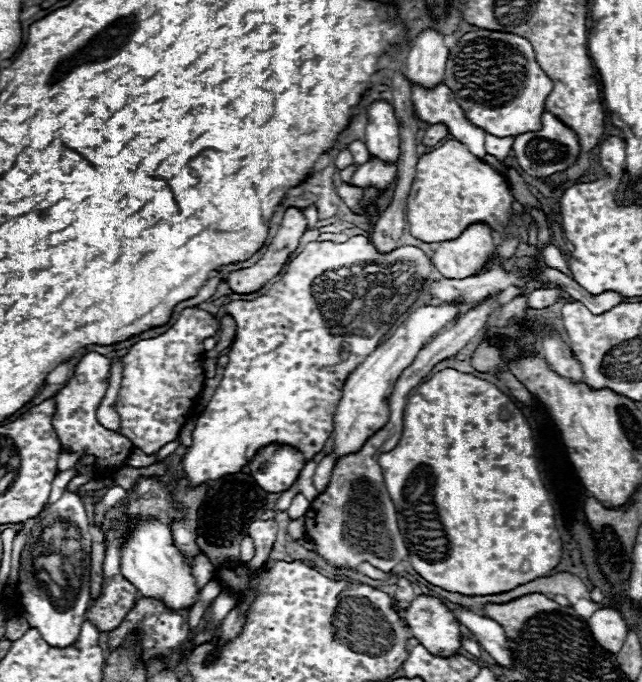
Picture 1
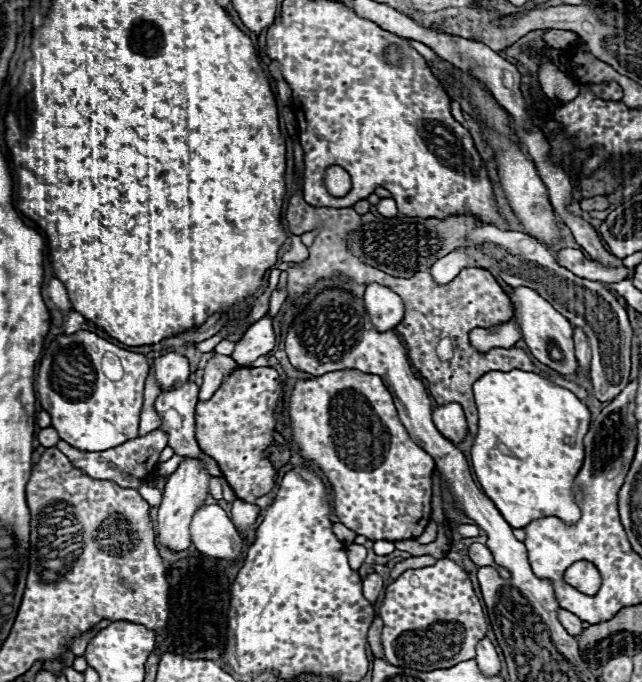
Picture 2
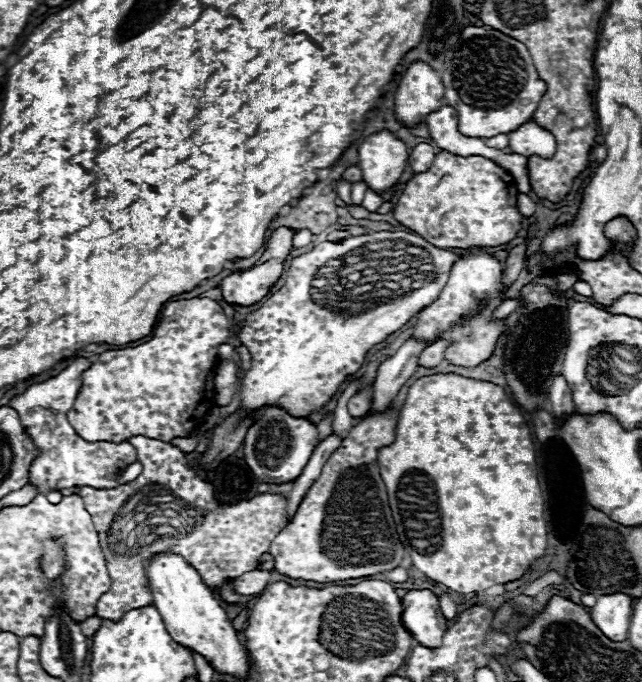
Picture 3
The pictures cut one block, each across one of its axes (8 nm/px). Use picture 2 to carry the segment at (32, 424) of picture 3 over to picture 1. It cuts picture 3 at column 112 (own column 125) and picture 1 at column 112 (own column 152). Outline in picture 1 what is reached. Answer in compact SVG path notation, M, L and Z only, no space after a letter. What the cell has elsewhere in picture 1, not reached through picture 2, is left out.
M90 352L78 362L74 376L68 380L68 384L54 396L56 406L58 406L58 412L54 414L54 430L58 432L58 438L62 440L62 448L74 450L74 452L86 450L84 456L94 454L98 458L96 464L102 468L102 472L112 472L116 468L122 468L126 464L124 460L134 450L130 440L126 440L118 432L104 428L96 418L96 410L106 394L106 388L108 388L110 370L112 370L110 358L106 358L98 352Z

